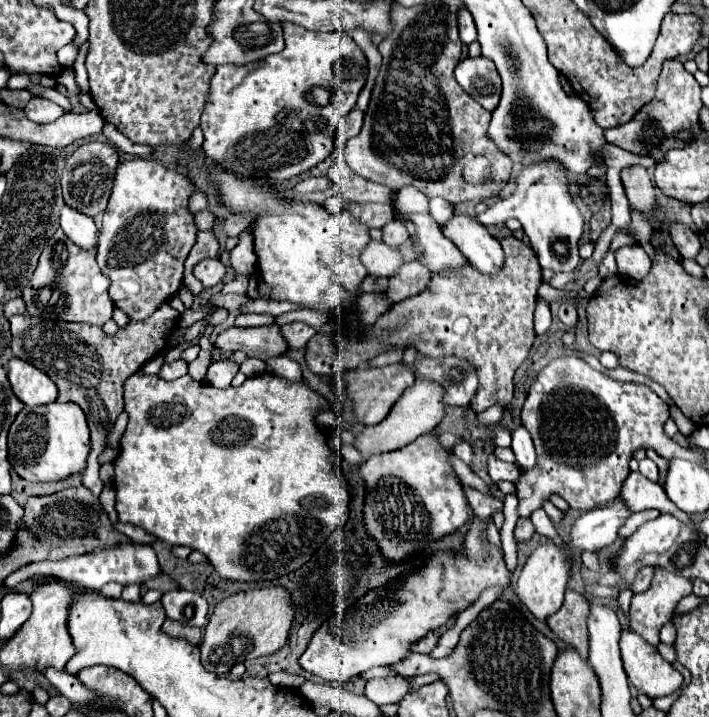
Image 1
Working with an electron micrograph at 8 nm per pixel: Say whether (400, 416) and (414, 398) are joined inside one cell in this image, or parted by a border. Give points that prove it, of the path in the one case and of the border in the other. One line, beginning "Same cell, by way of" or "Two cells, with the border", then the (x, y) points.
Same cell, by way of (407, 407)

